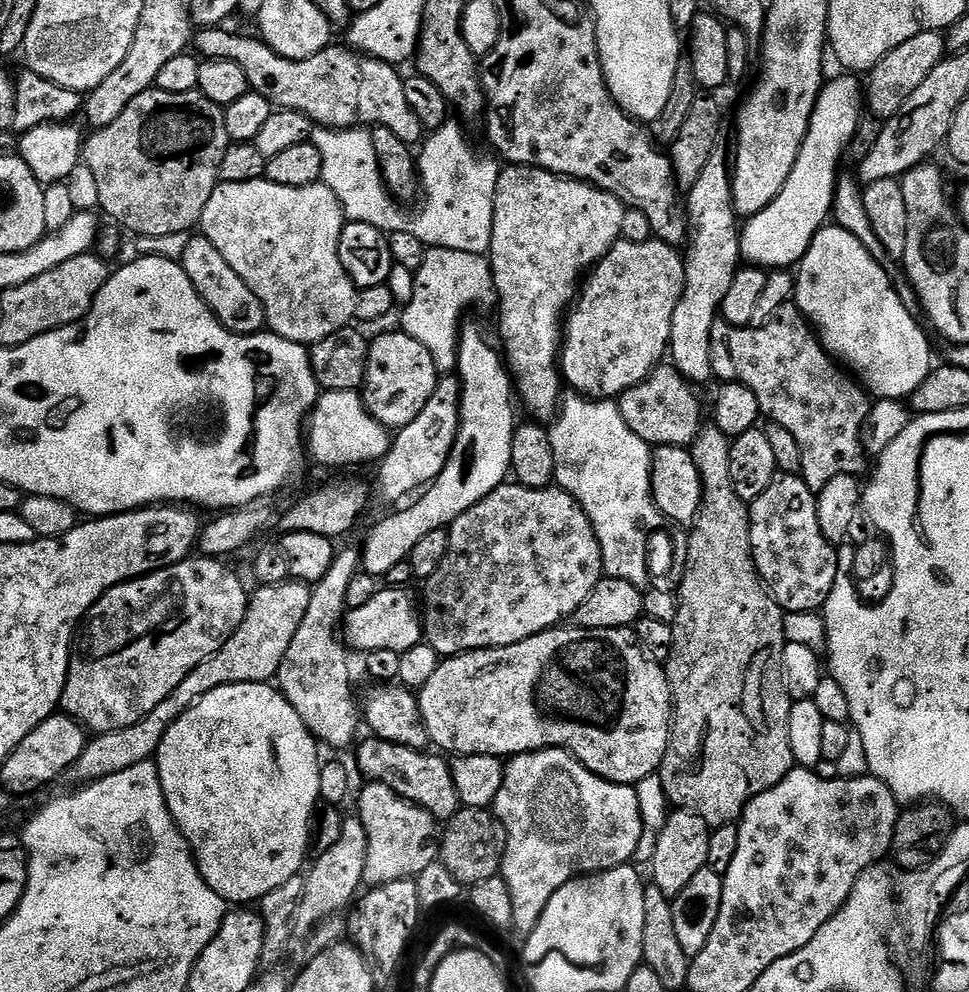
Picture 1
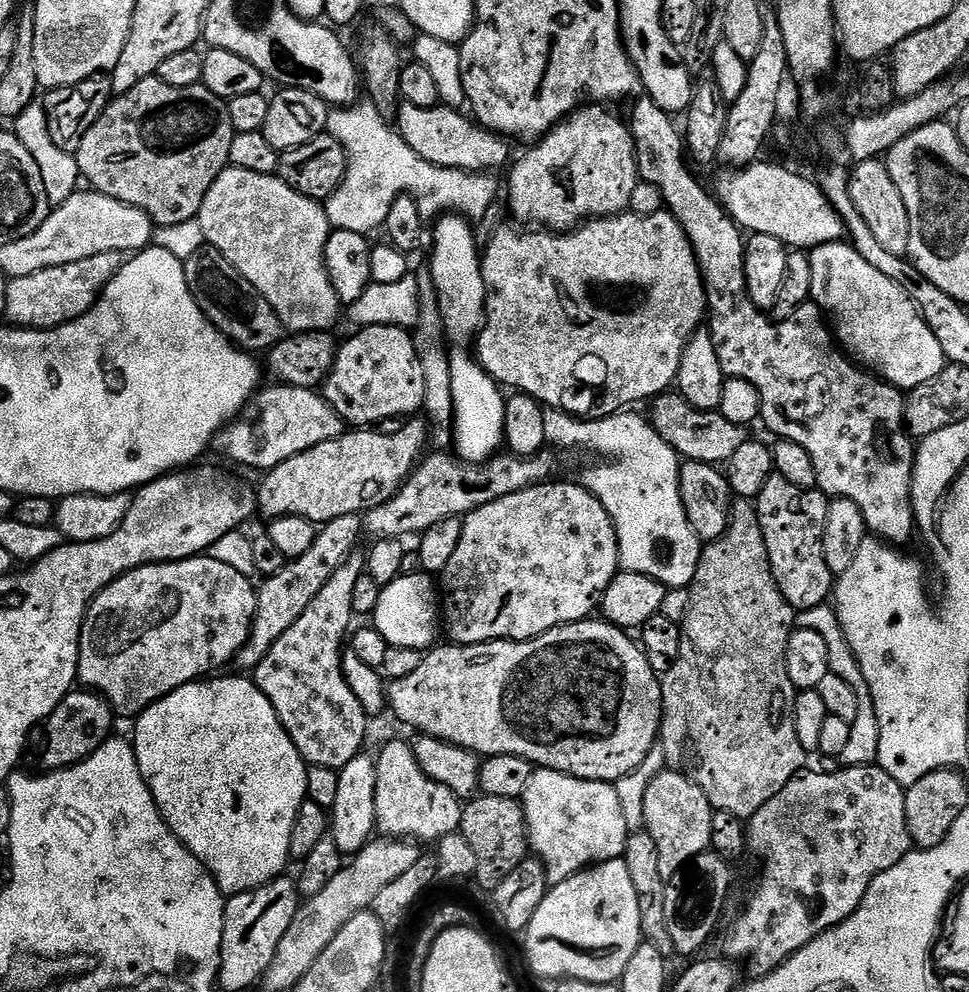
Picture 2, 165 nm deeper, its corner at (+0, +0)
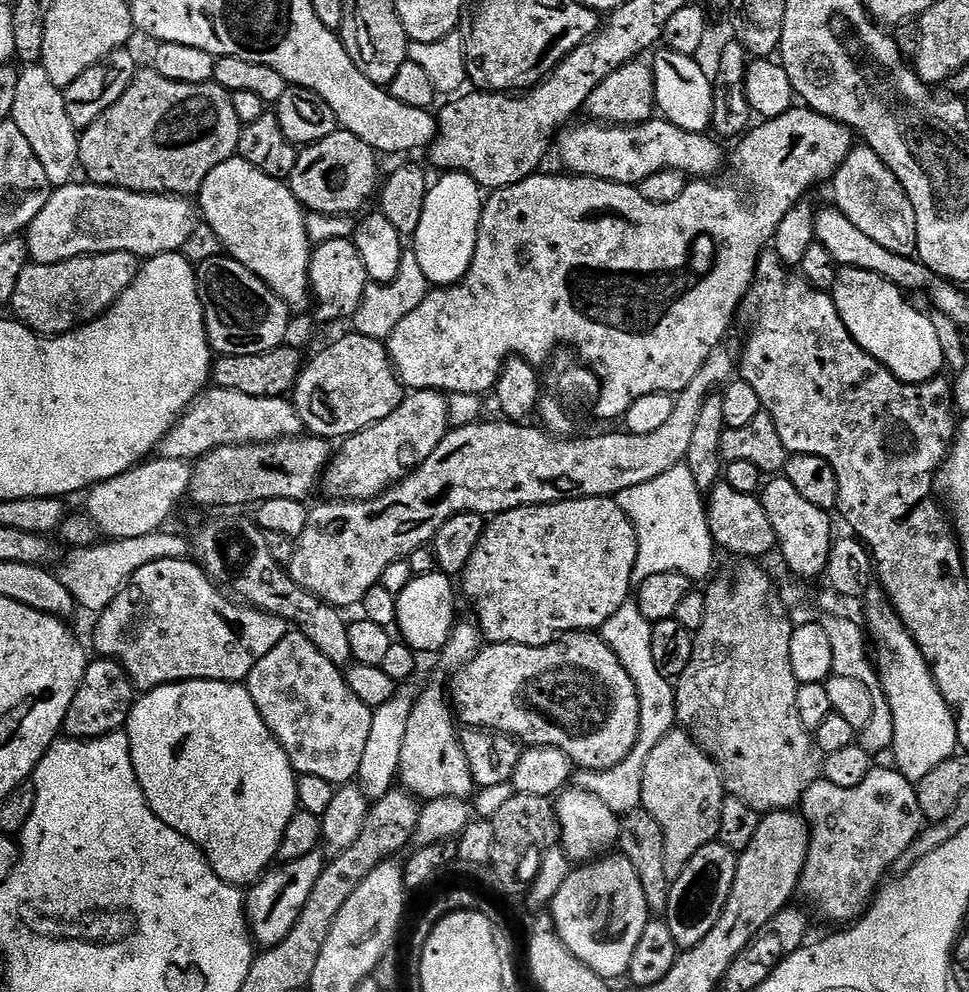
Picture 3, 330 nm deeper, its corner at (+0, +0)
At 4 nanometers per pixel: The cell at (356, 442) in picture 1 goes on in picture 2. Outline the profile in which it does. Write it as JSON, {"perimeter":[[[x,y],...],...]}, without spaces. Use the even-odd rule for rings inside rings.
{"perimeter":[[[265,387],[258,396],[260,408],[256,402],[249,403],[243,415],[233,420],[219,437],[218,444],[224,447],[225,454],[244,468],[276,468],[286,462],[286,458],[338,438],[346,431],[344,421],[335,408],[324,401],[319,391],[310,388],[275,387]]]}

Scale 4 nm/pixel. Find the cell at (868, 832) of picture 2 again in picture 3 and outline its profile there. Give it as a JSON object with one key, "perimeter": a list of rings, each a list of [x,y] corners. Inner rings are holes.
{"perimeter":[[[873,767],[858,786],[849,789],[823,778],[815,780],[804,791],[802,815],[812,829],[812,841],[806,866],[800,875],[799,895],[804,895],[826,919],[848,920],[844,922],[852,922],[865,915],[874,893],[885,879],[884,874],[893,869],[898,858],[908,849],[910,842],[920,836],[926,824],[918,806],[916,784],[895,767]]]}

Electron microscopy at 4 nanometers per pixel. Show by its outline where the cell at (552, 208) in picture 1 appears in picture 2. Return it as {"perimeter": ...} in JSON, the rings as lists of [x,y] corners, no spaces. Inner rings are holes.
{"perimeter":[[[589,104],[583,108],[576,109],[567,120],[556,125],[551,132],[545,135],[544,139],[539,141],[520,161],[517,159],[511,165],[512,173],[508,176],[508,204],[512,207],[512,212],[521,220],[521,225],[531,226],[536,230],[547,230],[549,232],[565,233],[569,230],[575,230],[581,224],[595,220],[601,216],[618,216],[630,209],[630,197],[634,195],[634,186],[638,183],[638,169],[636,167],[636,143],[632,137],[632,129],[627,123],[624,124],[609,109],[602,104]]]}

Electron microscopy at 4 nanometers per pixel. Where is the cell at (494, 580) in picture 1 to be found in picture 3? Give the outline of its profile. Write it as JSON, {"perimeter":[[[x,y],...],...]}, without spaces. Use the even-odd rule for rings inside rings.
{"perimeter":[[[582,496],[559,500],[557,504],[531,504],[525,508],[511,508],[508,512],[496,513],[485,523],[484,537],[478,542],[478,546],[474,546],[474,554],[470,554],[470,562],[462,574],[464,596],[476,607],[474,620],[480,629],[481,637],[488,644],[525,644],[537,648],[564,636],[567,632],[600,630],[607,619],[630,600],[630,593],[634,588],[632,582],[634,562],[637,558],[636,528],[622,510],[622,506],[616,504],[615,499],[607,496]]]}

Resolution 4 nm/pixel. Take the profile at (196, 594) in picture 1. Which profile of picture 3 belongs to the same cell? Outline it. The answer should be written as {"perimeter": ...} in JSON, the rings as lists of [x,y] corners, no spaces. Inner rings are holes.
{"perimeter":[[[191,559],[154,561],[142,566],[108,608],[99,613],[97,620],[100,621],[92,636],[100,651],[97,653],[105,660],[117,660],[138,690],[181,684],[183,680],[247,681],[252,668],[258,666],[258,662],[262,662],[262,658],[266,658],[266,654],[270,654],[270,650],[274,650],[274,646],[278,646],[290,631],[288,621],[282,617],[229,598],[205,574],[199,563]]]}

